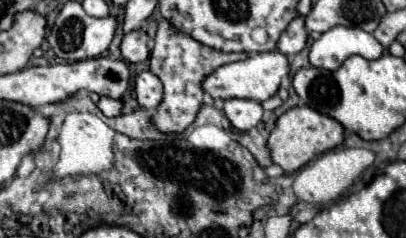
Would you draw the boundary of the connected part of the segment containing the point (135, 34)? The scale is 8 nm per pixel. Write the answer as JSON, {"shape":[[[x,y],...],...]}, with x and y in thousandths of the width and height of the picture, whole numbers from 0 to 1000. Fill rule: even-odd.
{"shape":[[[330,126],[300,160],[296,210],[300,244],[315,261],[360,261],[369,244],[365,143],[355,126]]]}

